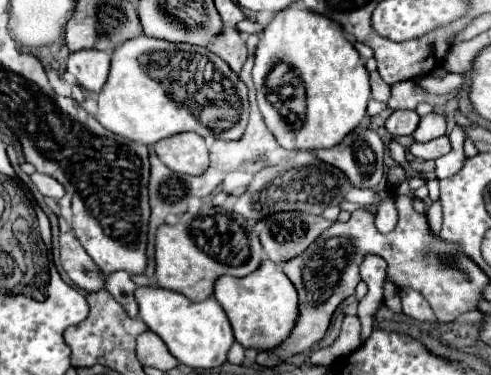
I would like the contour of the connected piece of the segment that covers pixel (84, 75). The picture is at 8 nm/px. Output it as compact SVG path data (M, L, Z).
M82 49L68 55L68 71L88 91L100 91L110 69L110 53L96 49Z

